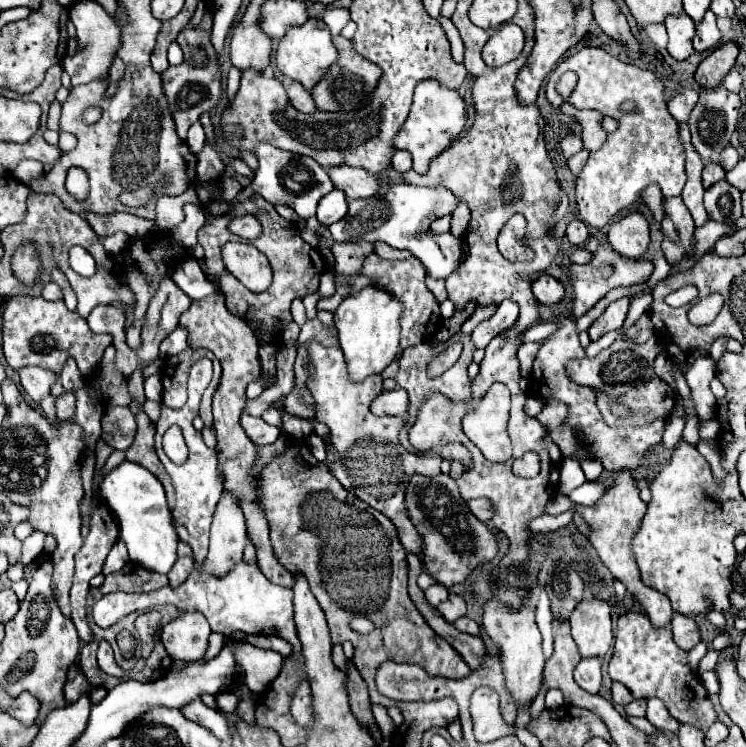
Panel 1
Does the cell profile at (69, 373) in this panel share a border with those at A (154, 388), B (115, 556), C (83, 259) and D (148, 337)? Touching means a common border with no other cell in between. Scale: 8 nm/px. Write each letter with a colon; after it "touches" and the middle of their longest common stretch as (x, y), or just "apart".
A: apart
B: apart
C: apart
D: apart

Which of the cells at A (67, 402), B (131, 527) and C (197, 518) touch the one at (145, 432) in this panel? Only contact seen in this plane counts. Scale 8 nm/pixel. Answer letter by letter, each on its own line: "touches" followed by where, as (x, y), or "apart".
A: apart
B: touches (155, 477)
C: touches (163, 467)

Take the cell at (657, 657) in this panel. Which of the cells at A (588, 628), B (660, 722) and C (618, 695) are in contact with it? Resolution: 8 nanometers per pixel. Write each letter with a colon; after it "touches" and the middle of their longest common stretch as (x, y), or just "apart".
A: touches (613, 640)
B: touches (667, 708)
C: touches (625, 687)

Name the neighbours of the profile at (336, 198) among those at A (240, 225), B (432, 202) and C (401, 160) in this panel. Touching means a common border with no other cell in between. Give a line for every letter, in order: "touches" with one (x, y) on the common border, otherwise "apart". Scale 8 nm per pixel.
A: apart
B: touches (343, 216)
C: apart

